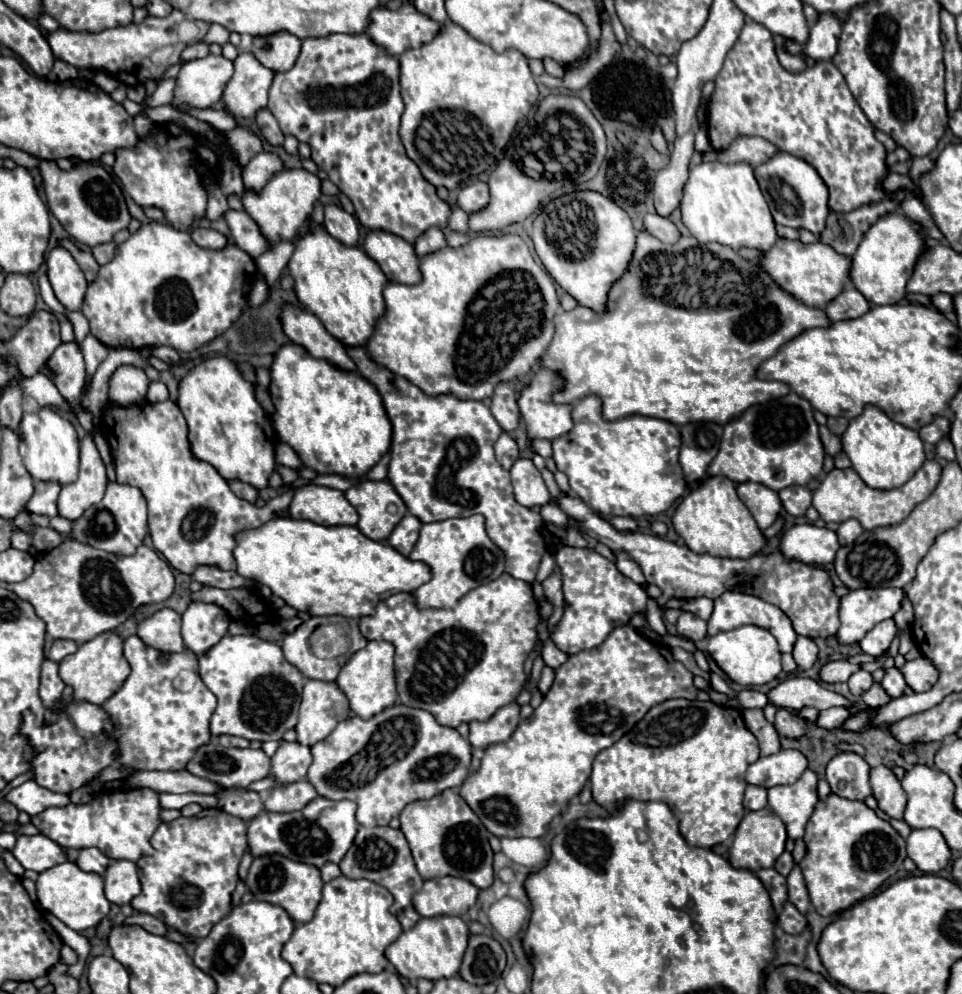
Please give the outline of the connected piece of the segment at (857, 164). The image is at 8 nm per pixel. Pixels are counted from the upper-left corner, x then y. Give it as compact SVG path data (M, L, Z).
M748 22L732 50L726 54L724 66L716 76L716 90L712 92L708 104L708 136L713 148L728 148L730 140L736 136L762 136L772 142L778 150L794 154L806 160L816 168L818 176L828 188L828 206L830 212L850 212L864 204L874 204L890 198L894 192L886 192L878 188L878 184L886 178L886 148L874 136L874 126L864 116L850 88L846 86L842 74L832 62L816 62L814 66L802 72L786 70L778 56L772 32L762 24Z

